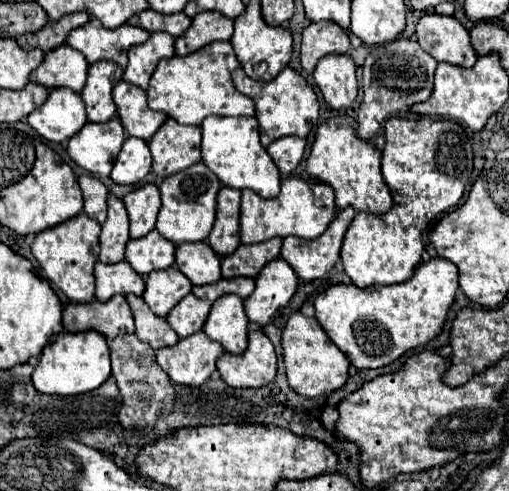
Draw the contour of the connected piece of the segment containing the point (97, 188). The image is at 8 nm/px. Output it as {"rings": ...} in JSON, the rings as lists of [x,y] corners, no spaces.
{"rings":[[[92,175],[78,177],[78,183],[80,183],[80,189],[84,193],[84,213],[88,217],[92,217],[94,221],[104,223],[104,219],[106,219],[106,197],[108,197],[106,185]]]}

